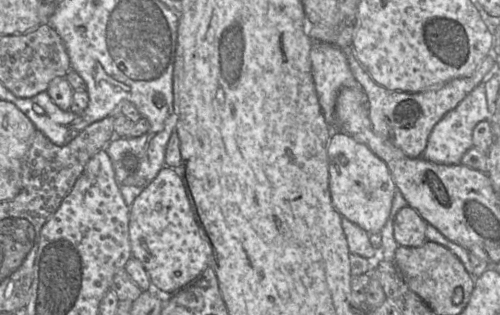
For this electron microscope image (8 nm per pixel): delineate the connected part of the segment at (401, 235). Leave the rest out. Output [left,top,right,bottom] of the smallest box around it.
[394,206,427,247]

